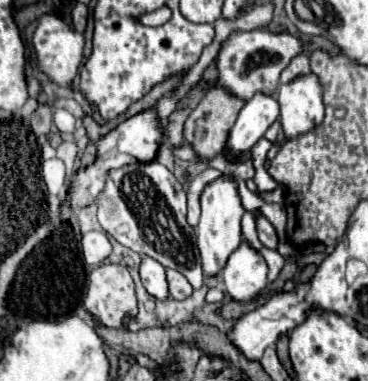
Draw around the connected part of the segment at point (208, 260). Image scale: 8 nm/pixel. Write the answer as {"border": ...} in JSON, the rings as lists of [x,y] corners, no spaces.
{"border":[[[226,173],[220,175],[218,179],[210,181],[204,191],[202,191],[202,215],[200,215],[200,223],[196,225],[196,237],[198,237],[198,249],[202,255],[202,267],[204,267],[204,275],[216,275],[224,269],[230,253],[234,249],[238,249],[238,245],[242,243],[242,229],[240,229],[240,219],[244,215],[244,207],[242,207],[242,199],[238,193],[238,183],[234,179],[234,175]]]}

